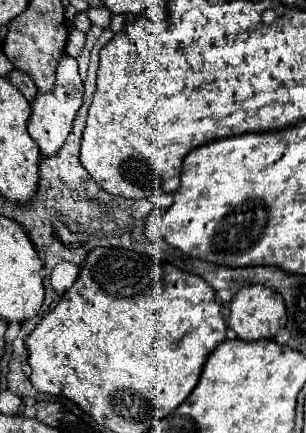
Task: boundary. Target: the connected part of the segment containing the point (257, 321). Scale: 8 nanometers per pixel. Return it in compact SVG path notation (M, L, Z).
M246 285L230 303L228 327L244 341L272 339L284 323L284 299L264 285Z

